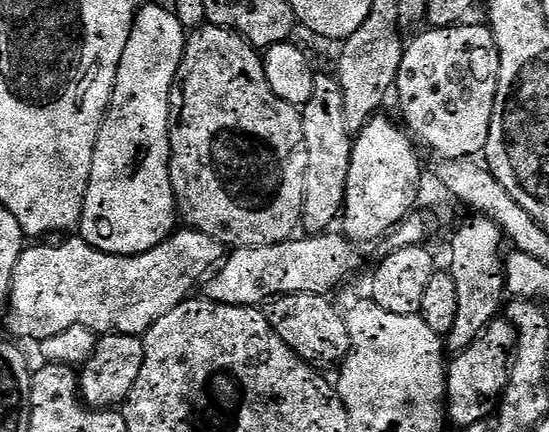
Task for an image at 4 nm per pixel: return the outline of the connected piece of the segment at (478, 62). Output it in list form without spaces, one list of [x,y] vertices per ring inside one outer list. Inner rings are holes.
[[[460,23],[451,25],[448,29],[427,27],[420,37],[415,37],[412,41],[410,38],[403,51],[393,90],[394,96],[399,96],[399,109],[403,112],[404,121],[402,124],[409,130],[410,136],[420,146],[423,144],[425,148],[432,149],[436,158],[444,161],[456,161],[462,157],[475,159],[486,150],[489,123],[493,119],[493,107],[497,99],[501,59],[495,32],[491,30],[490,24],[471,24]]]

